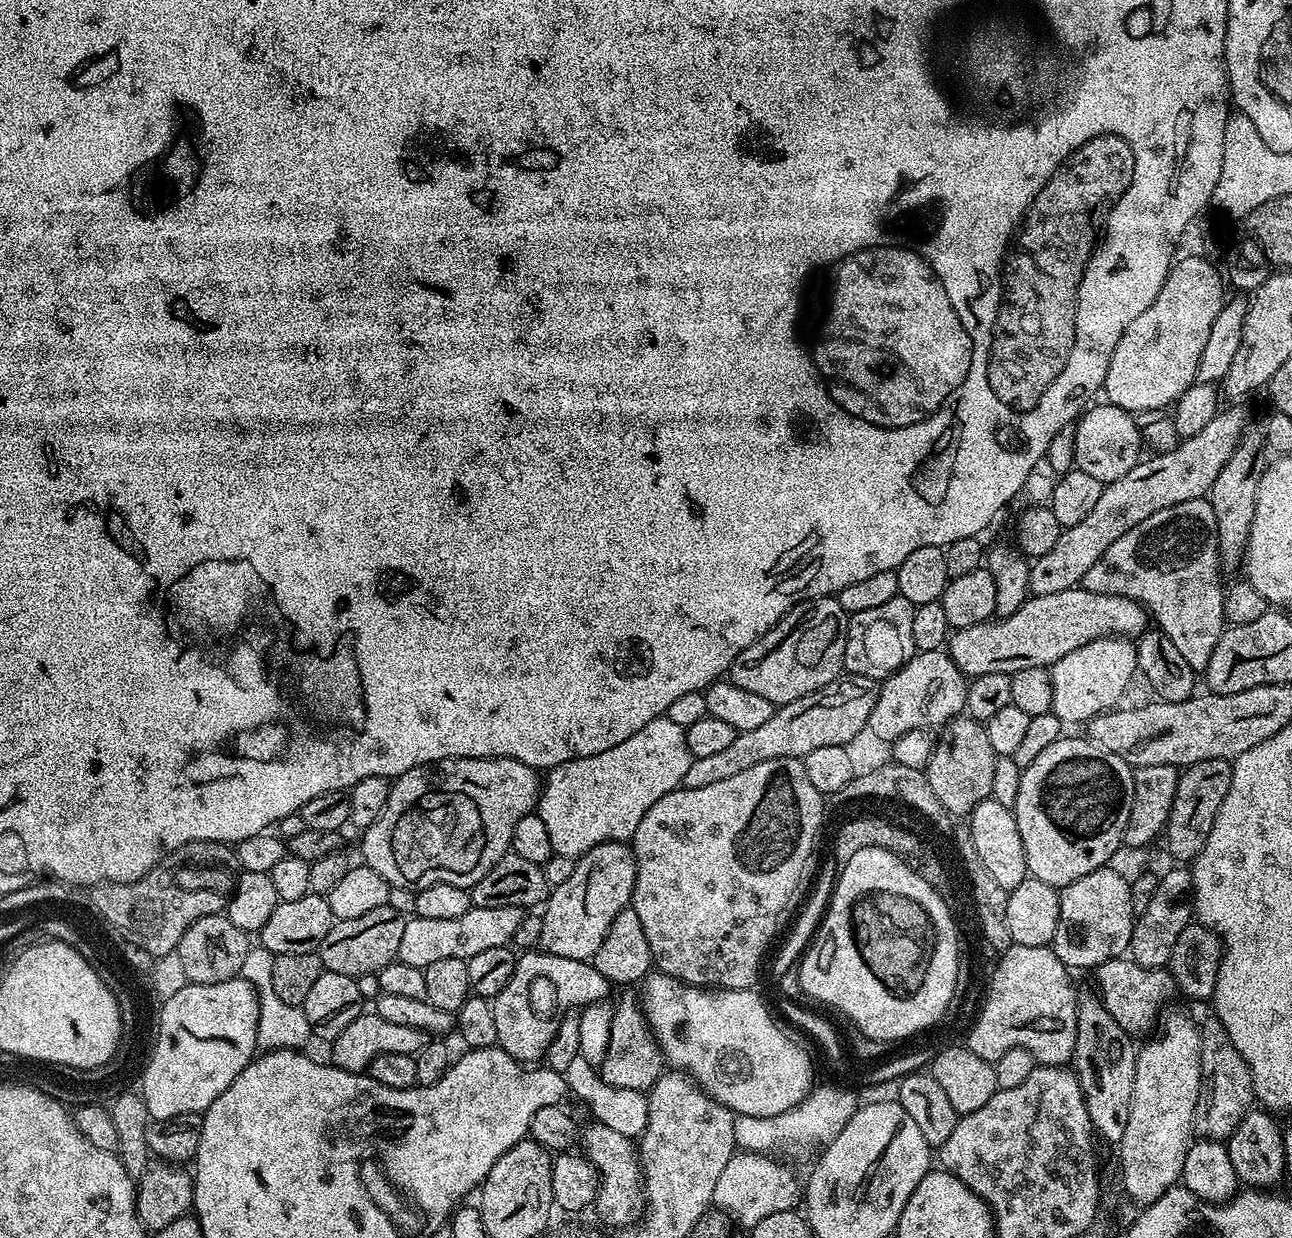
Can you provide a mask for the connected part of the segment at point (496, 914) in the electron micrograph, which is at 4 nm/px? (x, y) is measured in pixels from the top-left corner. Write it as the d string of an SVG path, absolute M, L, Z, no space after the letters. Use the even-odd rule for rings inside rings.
M474 906L462 914L462 918L422 918L413 915L404 921L402 944L398 946L399 963L424 969L430 966L430 962L438 962L442 958L462 958L467 961L481 950L511 945L514 930L522 926L525 915L525 909L518 906Z

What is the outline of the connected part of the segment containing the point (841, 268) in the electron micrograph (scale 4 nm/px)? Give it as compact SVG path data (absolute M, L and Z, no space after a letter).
M889 242L877 248L863 248L860 252L855 252L852 256L847 256L845 260L841 260L835 272L836 281L832 284L832 301L828 304L828 313L825 314L824 325L820 328L820 341L817 342L816 348L814 347L814 363L817 372L830 385L832 399L840 407L845 408L850 415L862 418L871 424L877 424L879 428L915 428L927 416L934 415L949 400L953 399L957 388L973 371L973 333L966 326L962 326L954 306L950 306L950 294L946 294L946 286L942 286L934 269L920 257L919 252L907 246Z

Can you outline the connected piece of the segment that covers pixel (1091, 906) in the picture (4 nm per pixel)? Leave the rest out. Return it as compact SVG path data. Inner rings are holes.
M1105 866L1070 882L1060 892L1058 930L1050 947L1068 969L1094 970L1100 964L1121 959L1129 951L1133 923L1129 877Z

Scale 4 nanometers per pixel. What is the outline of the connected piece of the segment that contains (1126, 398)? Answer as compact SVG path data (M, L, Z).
M1188 254L1185 260L1177 259L1162 290L1158 290L1158 298L1154 298L1154 302L1126 326L1122 338L1118 338L1118 346L1114 346L1114 354L1106 370L1102 389L1105 401L1119 402L1122 410L1133 414L1145 410L1164 410L1167 404L1168 407L1175 405L1178 397L1197 383L1198 358L1202 358L1202 350L1206 347L1206 338L1214 326L1214 318L1218 318L1218 310L1222 310L1226 299L1226 280L1221 269L1219 272L1210 261L1203 258L1205 257L1200 254Z

